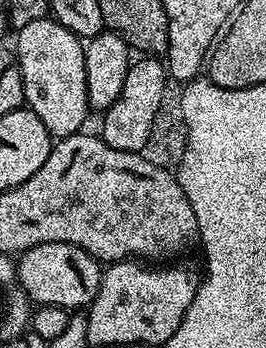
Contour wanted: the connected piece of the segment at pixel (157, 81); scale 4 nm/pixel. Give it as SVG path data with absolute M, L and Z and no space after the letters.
M135 58L131 62L128 77L124 77L124 89L120 89L120 97L116 97L116 101L112 101L110 108L101 116L102 131L100 130L100 138L108 145L112 145L112 149L141 153L148 141L148 133L152 133L152 125L160 118L160 112L164 106L162 98L166 95L166 83L168 84L168 67L163 60L162 63L158 60L161 58L150 58L154 59Z

